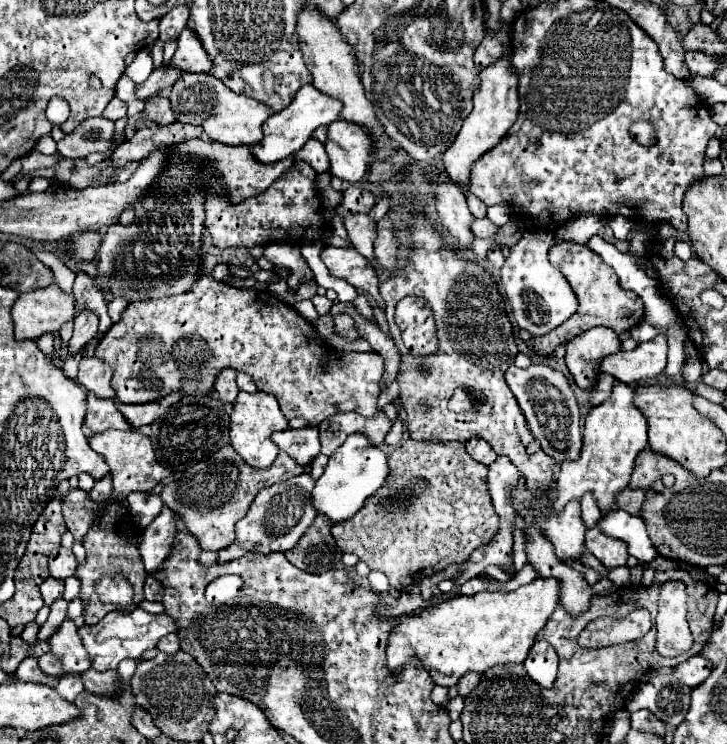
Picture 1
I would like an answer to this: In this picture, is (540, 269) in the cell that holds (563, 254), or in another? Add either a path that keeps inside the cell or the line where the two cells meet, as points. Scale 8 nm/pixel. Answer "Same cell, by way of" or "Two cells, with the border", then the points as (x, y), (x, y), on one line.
Two cells, with the border (576, 312), (579, 307), (579, 301), (575, 291), (567, 282), (565, 276), (548, 259), (549, 250), (554, 245)

